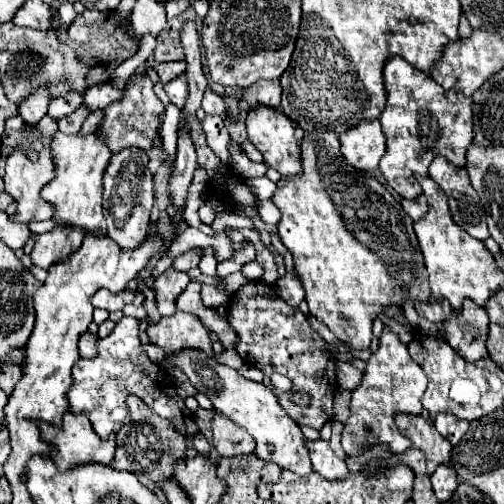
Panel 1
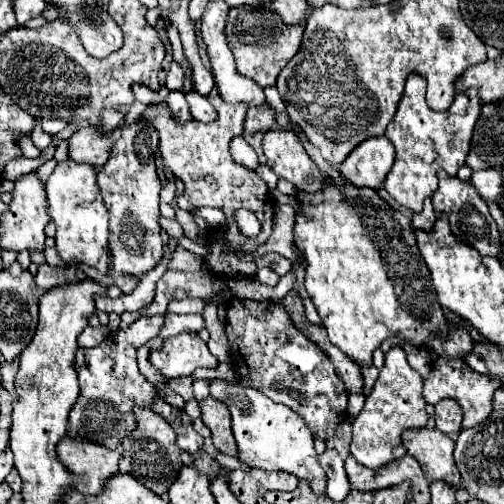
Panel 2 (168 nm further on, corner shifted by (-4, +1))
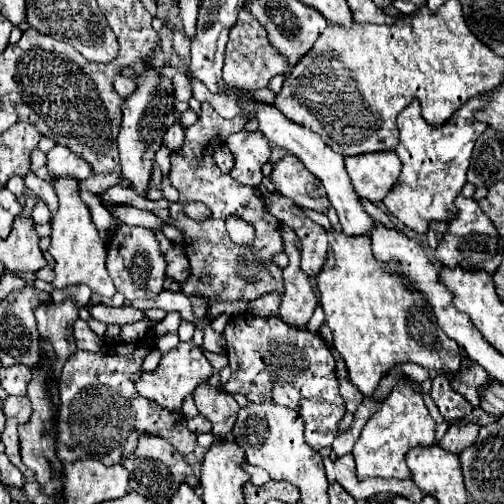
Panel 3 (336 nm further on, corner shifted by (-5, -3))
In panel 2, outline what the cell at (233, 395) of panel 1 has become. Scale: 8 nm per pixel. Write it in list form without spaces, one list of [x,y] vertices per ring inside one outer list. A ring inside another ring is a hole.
[[[210,380],[210,396],[228,406],[232,414],[232,432],[238,444],[238,458],[262,470],[284,470],[298,478],[310,480],[314,492],[322,494],[326,488],[326,472],[318,462],[318,454],[314,450],[312,432],[306,428],[304,420],[294,414],[288,406],[278,404],[264,396],[256,388],[244,388],[240,384],[230,384],[226,380]]]

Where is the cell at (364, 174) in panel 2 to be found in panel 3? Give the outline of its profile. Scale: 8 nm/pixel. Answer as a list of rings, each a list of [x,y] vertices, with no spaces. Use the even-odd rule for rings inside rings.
[[[373,152],[345,158],[347,174],[355,192],[369,202],[381,202],[397,184],[401,174],[401,160],[395,152]]]

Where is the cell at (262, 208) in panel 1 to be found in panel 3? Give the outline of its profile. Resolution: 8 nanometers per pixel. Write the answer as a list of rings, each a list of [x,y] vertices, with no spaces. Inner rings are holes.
[[[285,244],[285,254],[289,256],[289,266],[283,270],[285,296],[282,296],[279,314],[287,324],[303,328],[317,308],[317,296],[309,276],[301,272],[301,252],[293,244]]]

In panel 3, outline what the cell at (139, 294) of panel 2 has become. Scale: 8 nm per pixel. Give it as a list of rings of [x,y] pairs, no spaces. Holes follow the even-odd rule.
[[[103,304],[91,305],[89,307],[89,314],[91,318],[103,322],[103,324],[119,324],[119,326],[125,326],[125,324],[133,324],[133,322],[139,322],[143,320],[143,312],[133,308],[133,306],[127,306],[127,308],[109,308],[109,306]]]

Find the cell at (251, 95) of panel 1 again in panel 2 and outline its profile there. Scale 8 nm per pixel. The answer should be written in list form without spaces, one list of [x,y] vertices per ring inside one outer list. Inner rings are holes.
[[[250,106],[248,114],[246,114],[246,124],[244,130],[246,132],[266,132],[270,128],[276,128],[276,116],[274,110],[270,106]]]

